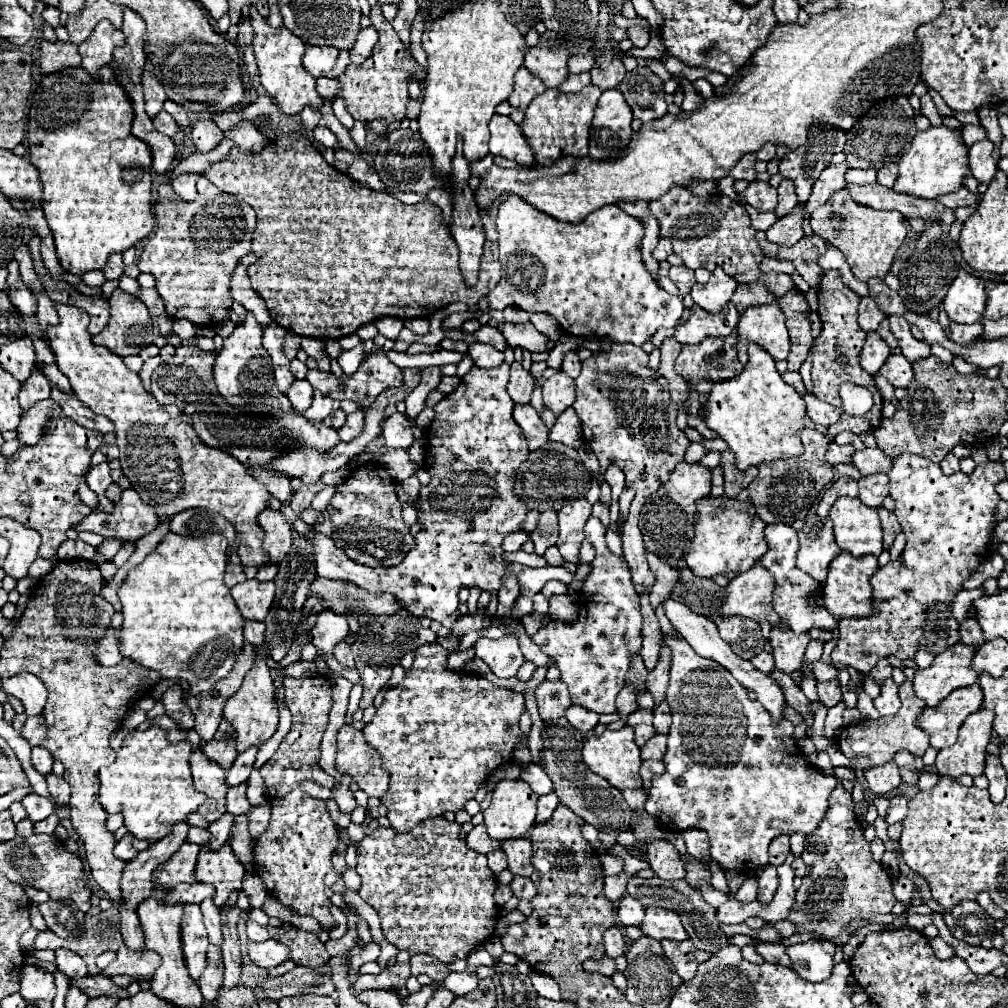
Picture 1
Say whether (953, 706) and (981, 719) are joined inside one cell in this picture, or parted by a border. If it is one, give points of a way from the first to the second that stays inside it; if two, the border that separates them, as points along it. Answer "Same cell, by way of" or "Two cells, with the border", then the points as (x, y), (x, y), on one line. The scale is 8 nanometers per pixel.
Two cells, with the border (938, 751), (953, 746), (957, 742), (960, 726), (962, 726), (964, 720), (970, 714), (983, 707)

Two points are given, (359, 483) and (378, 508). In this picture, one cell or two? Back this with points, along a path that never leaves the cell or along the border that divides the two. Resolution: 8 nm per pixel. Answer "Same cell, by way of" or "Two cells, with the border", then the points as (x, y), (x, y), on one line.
Same cell, by way of (377, 492)

